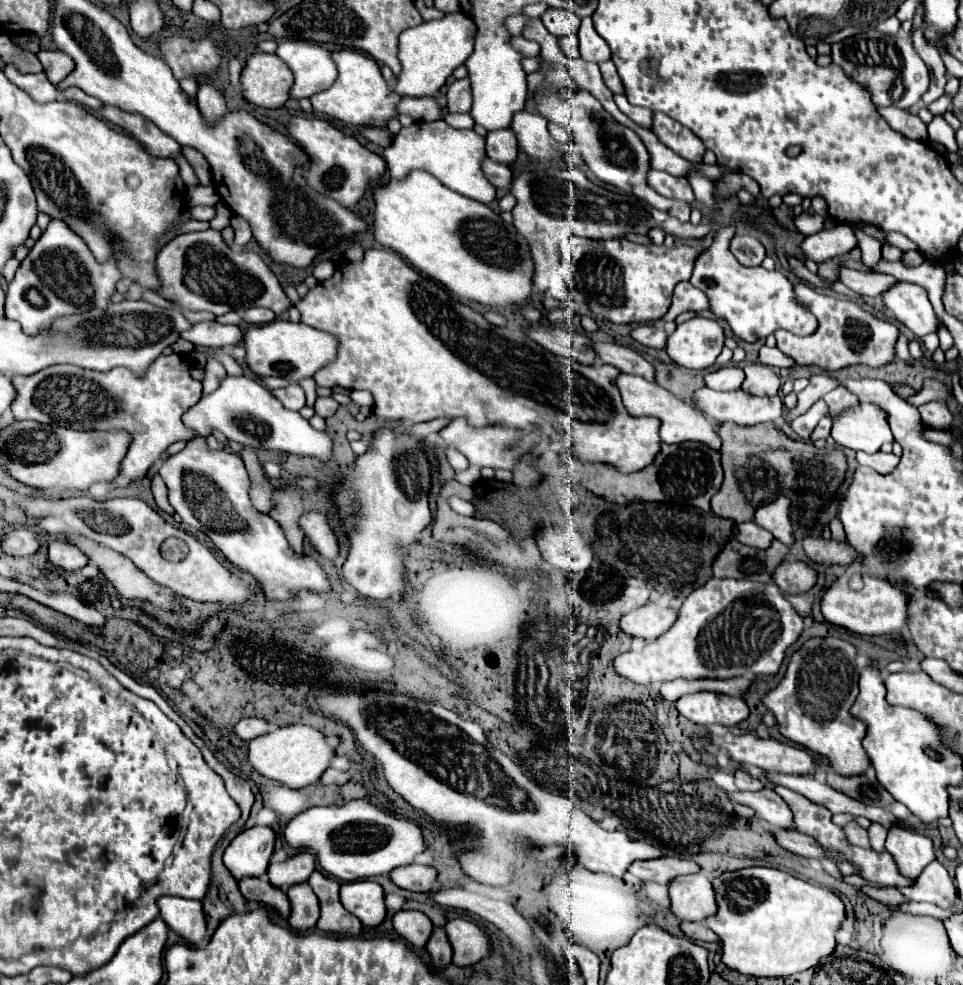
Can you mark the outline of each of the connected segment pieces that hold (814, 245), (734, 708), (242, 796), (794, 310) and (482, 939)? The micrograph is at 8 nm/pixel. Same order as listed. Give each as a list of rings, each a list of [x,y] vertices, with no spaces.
[[[838,224],[832,230],[821,230],[814,236],[806,236],[800,242],[804,254],[808,254],[817,263],[827,259],[844,256],[858,248],[858,238],[848,224]]]
[[[698,692],[682,696],[676,702],[676,710],[694,724],[700,726],[736,726],[748,718],[750,708],[740,698],[730,698],[714,692]]]
[[[160,698],[160,708],[162,708],[162,712],[170,718],[170,720],[174,720],[178,726],[180,726],[180,730],[200,748],[200,752],[202,752],[202,756],[204,756],[204,760],[206,760],[206,764],[224,780],[224,784],[226,784],[226,792],[230,794],[230,798],[240,806],[240,820],[236,822],[236,824],[232,824],[228,830],[226,830],[226,834],[222,836],[222,840],[230,834],[230,832],[240,832],[242,828],[244,828],[244,824],[246,824],[246,820],[248,820],[248,816],[250,816],[250,808],[252,808],[252,804],[254,804],[254,794],[252,794],[252,788],[250,788],[250,784],[246,782],[246,780],[242,780],[240,776],[236,776],[236,774],[232,774],[226,766],[222,766],[216,758],[214,758],[214,754],[206,748],[206,744],[192,732],[192,728],[168,706],[168,702],[164,700],[164,698]]]
[[[718,226],[712,246],[700,254],[692,272],[690,284],[700,288],[712,302],[712,314],[722,318],[732,334],[748,344],[774,334],[776,330],[788,330],[796,336],[810,336],[818,328],[816,316],[800,304],[794,286],[782,272],[768,272],[764,268],[746,268],[728,250],[728,238],[732,238],[732,226]]]
[[[456,918],[444,926],[448,942],[452,946],[452,964],[456,966],[472,966],[478,960],[488,956],[488,938],[484,932],[468,920]]]

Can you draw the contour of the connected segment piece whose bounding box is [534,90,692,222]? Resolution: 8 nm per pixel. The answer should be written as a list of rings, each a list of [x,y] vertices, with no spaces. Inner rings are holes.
[[[558,90],[546,98],[534,96],[534,102],[536,102],[538,114],[542,114],[550,122],[564,126],[570,132],[576,150],[584,156],[588,168],[594,172],[594,176],[598,180],[612,184],[612,186],[620,188],[622,192],[634,194],[636,198],[652,204],[658,210],[666,210],[670,216],[678,218],[680,222],[690,220],[690,210],[692,210],[690,204],[666,198],[666,196],[658,194],[654,188],[650,188],[648,172],[652,170],[652,166],[650,166],[650,154],[648,154],[646,146],[630,128],[618,124],[590,92],[586,92],[586,90]]]

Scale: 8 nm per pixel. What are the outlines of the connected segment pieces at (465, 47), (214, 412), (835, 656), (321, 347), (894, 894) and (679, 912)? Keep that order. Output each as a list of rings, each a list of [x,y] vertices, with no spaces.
[[[462,12],[446,14],[442,20],[422,22],[422,26],[404,30],[398,36],[398,60],[402,72],[396,80],[394,92],[410,98],[436,96],[438,90],[446,84],[446,78],[460,64],[464,64],[468,56],[474,52],[474,36],[476,36],[476,24],[472,22],[470,16]]]
[[[226,376],[212,394],[202,396],[198,404],[184,414],[184,422],[194,432],[194,438],[208,438],[210,434],[220,432],[228,440],[254,450],[280,450],[286,454],[314,456],[318,460],[328,460],[332,456],[332,440],[326,432],[314,430],[298,412],[282,408],[258,380],[248,376]]]
[[[838,638],[808,640],[792,654],[786,676],[764,698],[764,704],[774,712],[780,734],[786,740],[816,752],[836,774],[862,776],[870,768],[870,758],[862,748],[864,724],[850,716],[850,706],[858,694],[856,648]]]
[[[274,320],[264,326],[248,326],[244,330],[242,338],[244,350],[246,350],[246,368],[258,376],[258,378],[268,378],[268,376],[278,376],[286,378],[290,382],[298,382],[300,378],[314,376],[324,364],[332,360],[336,354],[336,340],[328,336],[326,332],[316,332],[314,328],[308,328],[306,324],[294,324],[288,320]]]
[[[864,886],[860,890],[868,896],[889,906],[891,909],[898,908],[902,904],[908,903],[906,897],[903,896],[897,888],[888,887],[883,889],[876,889]]]
[[[702,872],[678,876],[668,886],[670,910],[680,920],[702,922],[716,912],[710,878]]]

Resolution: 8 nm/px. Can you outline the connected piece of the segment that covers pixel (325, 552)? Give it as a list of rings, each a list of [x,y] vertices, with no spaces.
[[[318,512],[302,514],[300,530],[304,532],[306,542],[312,546],[314,552],[318,552],[328,560],[334,560],[338,556],[336,536],[332,534],[332,528],[328,526],[328,520],[324,514],[318,514]]]

